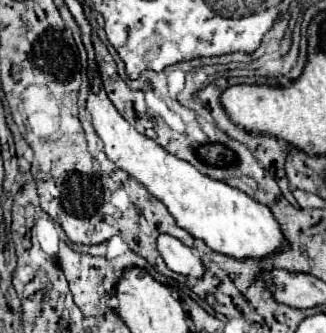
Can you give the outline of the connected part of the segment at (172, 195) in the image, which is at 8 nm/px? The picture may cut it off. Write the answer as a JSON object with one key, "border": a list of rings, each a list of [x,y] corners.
{"border":[[[103,90],[97,94],[89,92],[87,110],[93,116],[93,128],[97,136],[105,144],[107,158],[115,162],[123,172],[145,184],[145,188],[167,206],[177,224],[195,238],[205,240],[211,250],[239,260],[261,260],[287,246],[279,222],[273,218],[265,204],[255,202],[245,192],[231,188],[225,182],[201,174],[189,162],[171,156],[157,142],[139,134],[117,112]]]}

